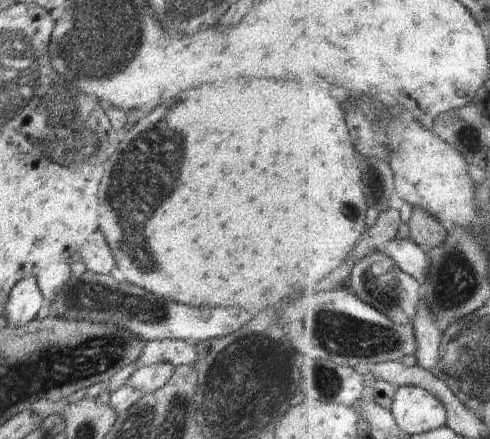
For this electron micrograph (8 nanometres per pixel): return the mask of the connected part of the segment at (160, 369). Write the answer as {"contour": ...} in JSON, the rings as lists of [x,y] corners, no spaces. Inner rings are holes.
{"contour":[[[154,363],[142,366],[129,373],[125,385],[140,390],[143,395],[152,394],[172,378],[174,371],[175,368],[171,364]]]}

